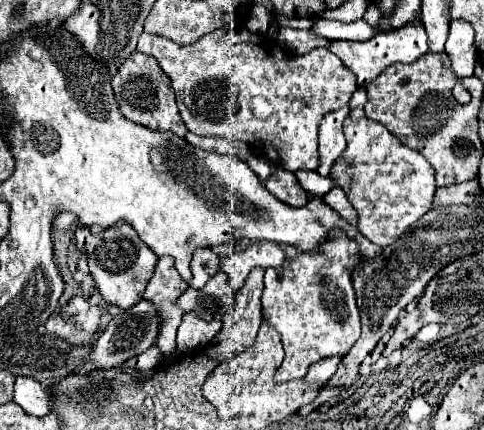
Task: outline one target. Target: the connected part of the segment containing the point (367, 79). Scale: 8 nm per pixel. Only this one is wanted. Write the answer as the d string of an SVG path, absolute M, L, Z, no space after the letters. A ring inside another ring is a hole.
M412 22L411 25L405 25L403 29L397 31L383 31L371 37L369 41L332 41L329 48L333 54L338 56L345 65L351 65L359 61L359 69L353 71L357 75L357 81L361 87L369 85L385 67L393 63L413 63L419 57L429 51L428 39L422 22Z

